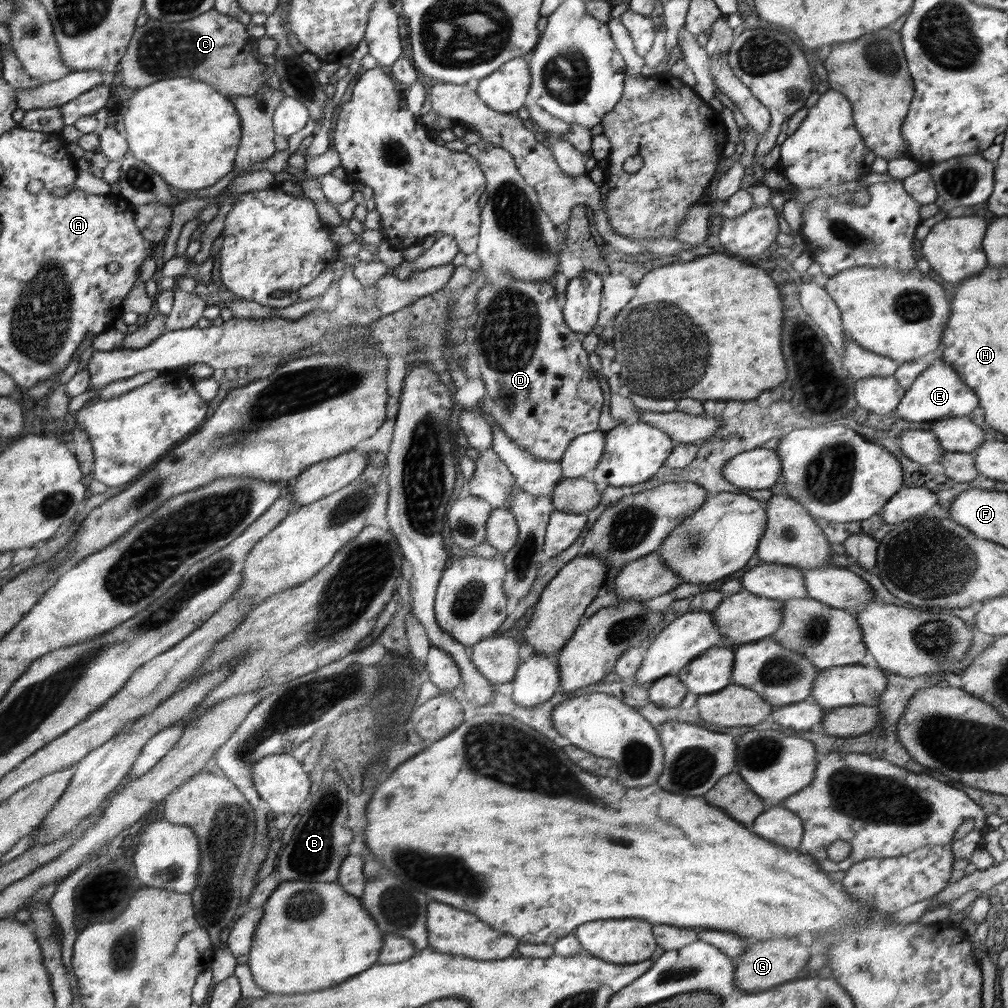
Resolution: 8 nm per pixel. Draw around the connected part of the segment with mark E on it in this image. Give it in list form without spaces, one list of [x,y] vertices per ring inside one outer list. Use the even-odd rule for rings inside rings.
[[[941,358],[935,360],[920,376],[914,380],[913,385],[907,389],[896,406],[897,413],[902,422],[934,422],[950,419],[958,416],[971,416],[972,412],[979,407],[976,393],[958,376],[958,373]]]

